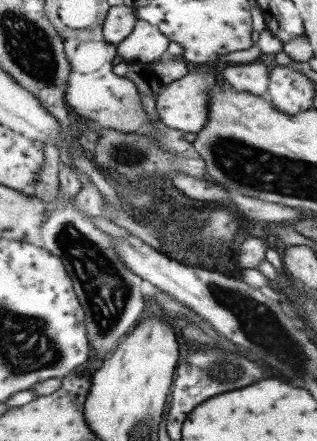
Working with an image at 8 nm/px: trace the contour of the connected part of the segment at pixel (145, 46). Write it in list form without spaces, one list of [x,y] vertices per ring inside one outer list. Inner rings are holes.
[[[137,19],[135,29],[116,45],[117,55],[124,61],[150,64],[154,59],[168,56],[169,38],[153,24]]]

